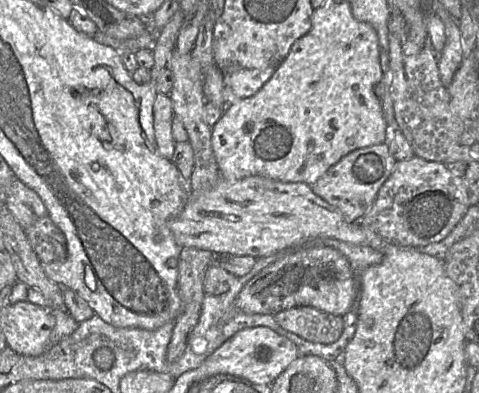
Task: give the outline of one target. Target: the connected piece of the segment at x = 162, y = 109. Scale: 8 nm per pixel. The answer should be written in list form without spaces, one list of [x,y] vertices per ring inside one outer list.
[[[157,92],[153,105],[153,125],[159,152],[171,160],[175,151],[172,136],[172,119],[174,117],[172,101],[169,94]]]

